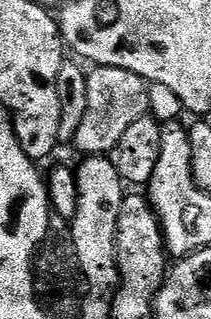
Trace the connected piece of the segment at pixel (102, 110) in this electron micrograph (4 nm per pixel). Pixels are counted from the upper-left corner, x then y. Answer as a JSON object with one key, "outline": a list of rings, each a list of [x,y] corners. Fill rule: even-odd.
{"outline":[[[93,67],[86,82],[86,114],[82,114],[82,126],[78,126],[74,147],[84,152],[80,154],[85,157],[115,153],[118,142],[122,142],[122,134],[126,134],[128,127],[138,122],[138,118],[149,115],[149,106],[149,81],[130,70]]]}

